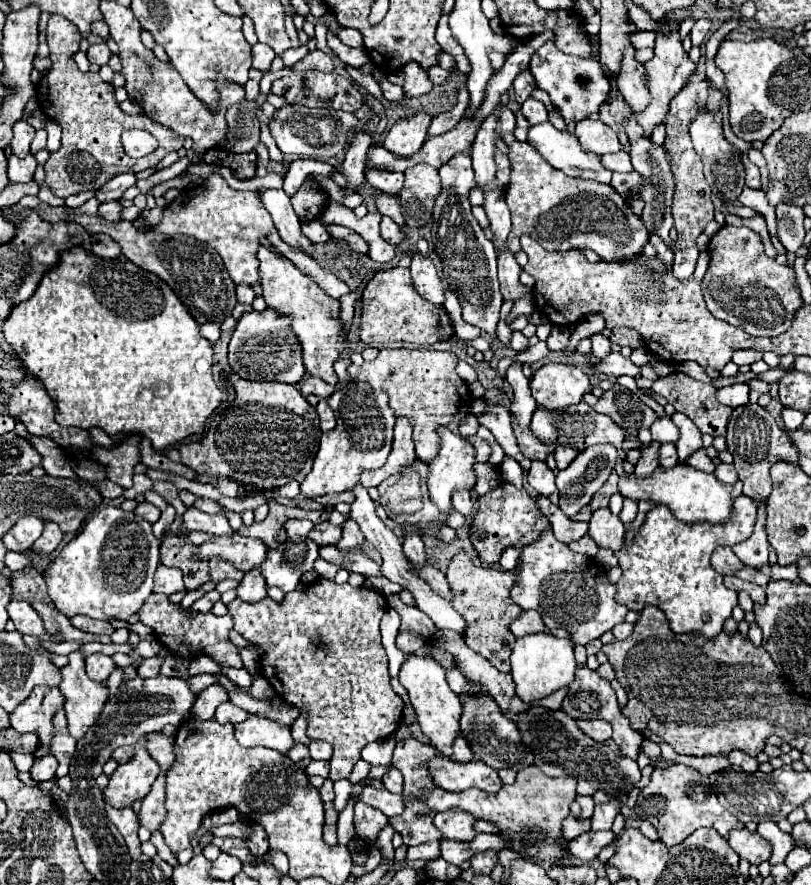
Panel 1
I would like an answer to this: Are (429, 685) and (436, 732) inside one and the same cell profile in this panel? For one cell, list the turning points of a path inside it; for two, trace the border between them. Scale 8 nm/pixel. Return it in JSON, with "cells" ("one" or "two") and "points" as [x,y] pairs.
{"cells":"one","points":[[436,709]]}

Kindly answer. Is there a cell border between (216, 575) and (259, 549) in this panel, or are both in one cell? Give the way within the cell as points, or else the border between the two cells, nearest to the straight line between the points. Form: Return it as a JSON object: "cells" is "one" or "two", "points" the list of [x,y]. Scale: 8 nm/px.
{"cells":"two","points":[[208,561],[214,558],[225,559],[227,560],[227,562],[230,562],[235,568],[237,568],[237,570],[240,570],[244,573]]}

